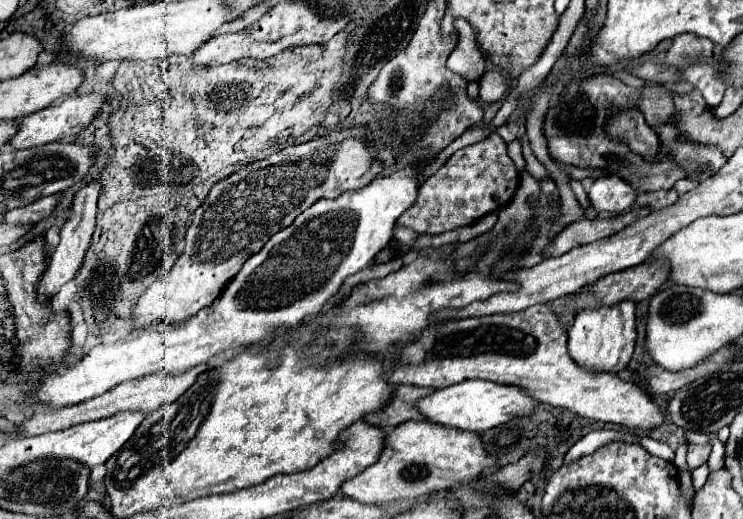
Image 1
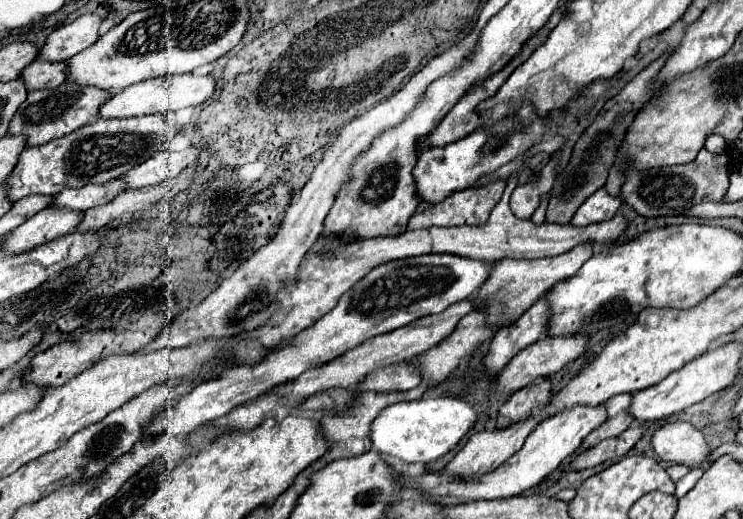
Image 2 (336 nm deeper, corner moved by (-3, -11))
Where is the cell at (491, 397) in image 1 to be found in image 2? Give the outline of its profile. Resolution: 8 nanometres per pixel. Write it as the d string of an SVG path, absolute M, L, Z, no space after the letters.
M422 397L382 409L370 425L370 441L372 449L380 455L398 457L406 463L430 463L446 455L474 423L476 413L466 401L454 397Z

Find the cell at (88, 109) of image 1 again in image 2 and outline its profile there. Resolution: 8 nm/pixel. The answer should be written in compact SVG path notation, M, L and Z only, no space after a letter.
M178 73L178 75L164 75L146 79L144 83L136 83L126 87L124 91L110 97L100 107L100 117L104 119L118 119L118 117L134 117L134 115L150 115L150 113L166 113L178 111L184 107L202 105L208 101L216 91L216 79L212 75L194 75L194 73Z

